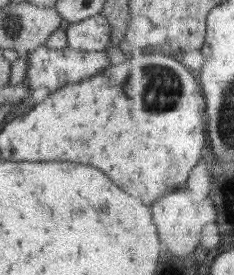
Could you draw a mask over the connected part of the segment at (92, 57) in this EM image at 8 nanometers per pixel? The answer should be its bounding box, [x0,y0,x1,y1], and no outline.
[25,45,109,91]

